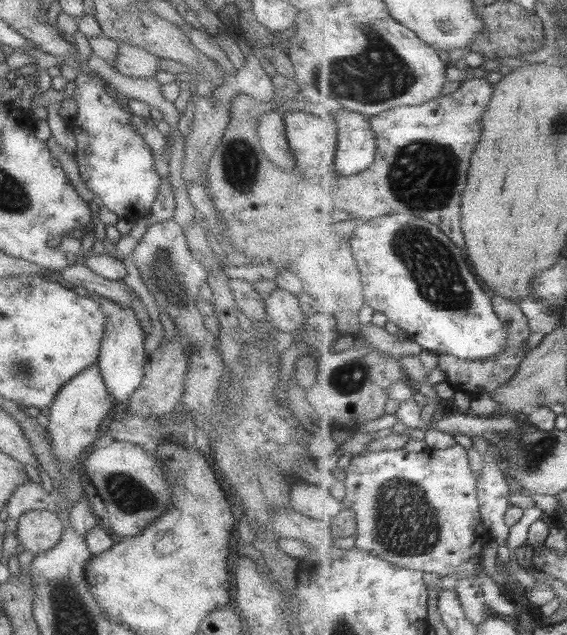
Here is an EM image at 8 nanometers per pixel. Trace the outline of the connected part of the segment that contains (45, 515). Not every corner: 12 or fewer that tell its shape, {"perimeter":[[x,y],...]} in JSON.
{"perimeter":[[50,510],[29,511],[18,542],[35,555],[53,550],[65,532]]}

